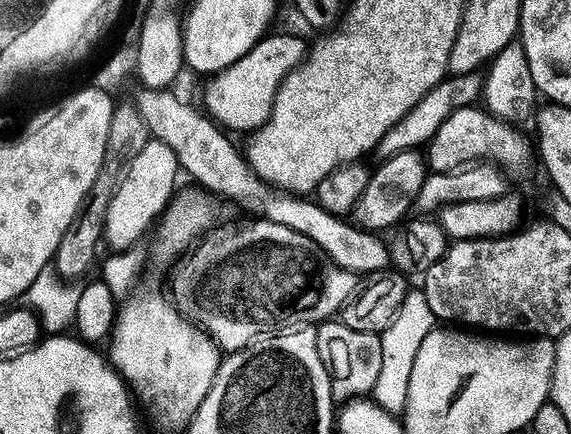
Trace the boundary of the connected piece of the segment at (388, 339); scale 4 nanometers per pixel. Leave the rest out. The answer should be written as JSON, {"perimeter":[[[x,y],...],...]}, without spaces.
{"perimeter":[[[413,288],[408,291],[397,318],[380,335],[383,362],[381,362],[381,370],[371,394],[375,403],[391,415],[402,413],[408,398],[409,375],[412,374],[417,350],[420,348],[421,342],[424,341],[425,335],[431,332],[436,324],[437,321],[432,310],[429,309],[422,289]]]}

